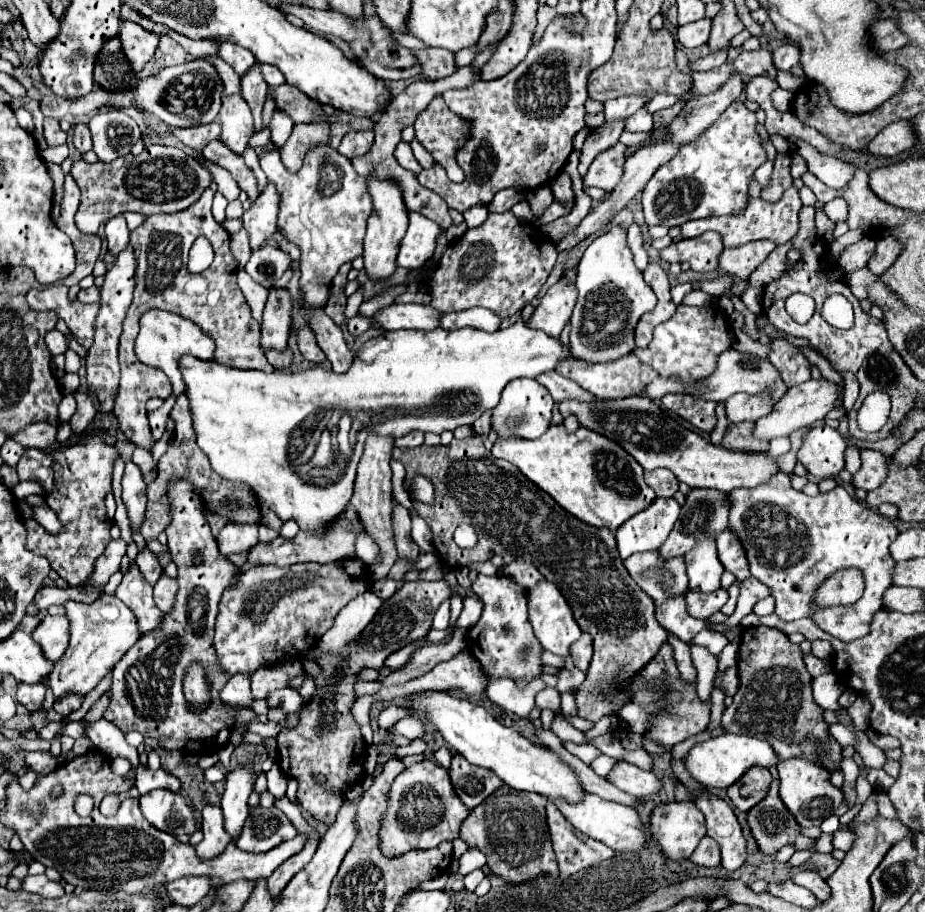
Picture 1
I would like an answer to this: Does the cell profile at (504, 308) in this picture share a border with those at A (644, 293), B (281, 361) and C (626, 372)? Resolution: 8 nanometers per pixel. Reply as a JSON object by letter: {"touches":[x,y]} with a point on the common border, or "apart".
{"A":"apart","B":"apart","C":"apart"}

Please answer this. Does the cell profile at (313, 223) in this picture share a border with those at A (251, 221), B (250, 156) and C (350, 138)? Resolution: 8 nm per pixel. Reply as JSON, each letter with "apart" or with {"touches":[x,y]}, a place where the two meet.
{"A":{"touches":[279,202]},"B":{"touches":[260,164]},"C":{"touches":[343,154]}}

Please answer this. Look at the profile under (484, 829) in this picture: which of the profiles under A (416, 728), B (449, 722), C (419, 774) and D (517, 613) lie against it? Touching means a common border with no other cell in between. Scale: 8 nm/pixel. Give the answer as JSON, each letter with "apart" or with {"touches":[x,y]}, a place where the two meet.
{"A":"apart","B":{"touches":[527,792]},"C":{"touches":[462,824]},"D":"apart"}

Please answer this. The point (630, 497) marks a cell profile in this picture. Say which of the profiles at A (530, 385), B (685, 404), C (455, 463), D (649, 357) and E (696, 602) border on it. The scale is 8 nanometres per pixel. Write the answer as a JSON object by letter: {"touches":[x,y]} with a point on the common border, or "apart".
{"A":{"touches":[525,439]},"B":"apart","C":{"touches":[549,495]},"D":"apart","E":"apart"}

